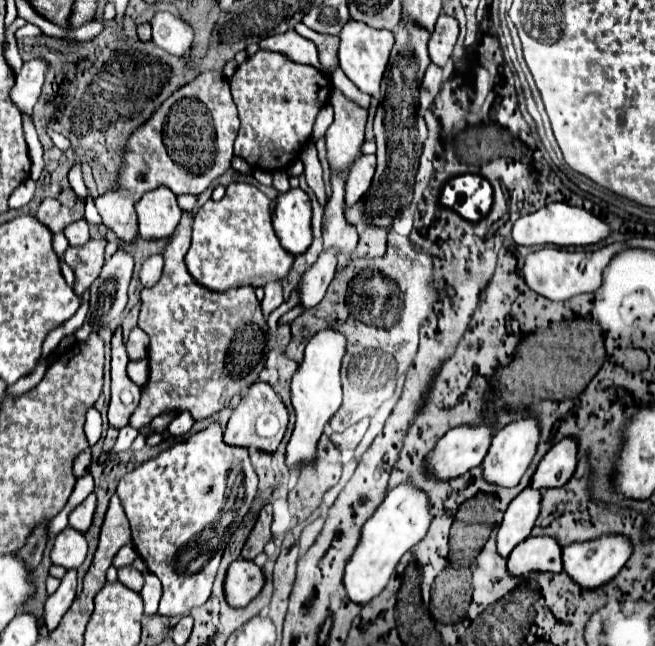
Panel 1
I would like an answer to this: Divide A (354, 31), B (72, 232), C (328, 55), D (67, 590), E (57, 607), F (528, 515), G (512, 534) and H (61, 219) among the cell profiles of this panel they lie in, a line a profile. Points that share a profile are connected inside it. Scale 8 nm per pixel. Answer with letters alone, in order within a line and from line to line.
A
B
C
D E
F G
H

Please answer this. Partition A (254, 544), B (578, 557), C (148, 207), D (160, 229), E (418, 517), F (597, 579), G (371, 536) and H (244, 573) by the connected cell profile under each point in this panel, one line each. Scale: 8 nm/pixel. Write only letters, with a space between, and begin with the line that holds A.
A
B F
C D
E G
H

